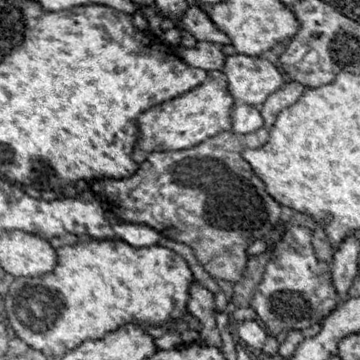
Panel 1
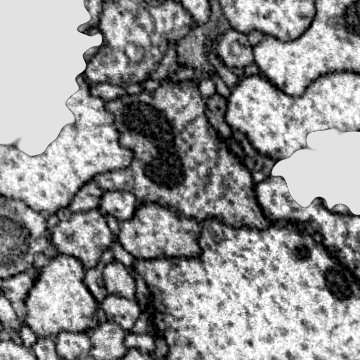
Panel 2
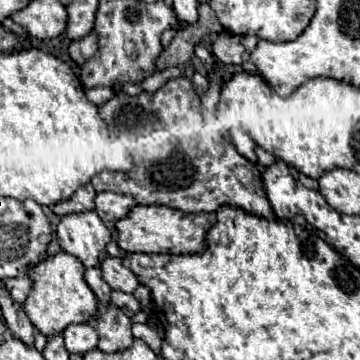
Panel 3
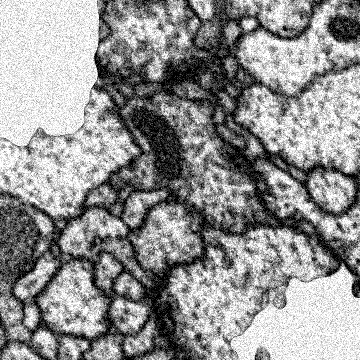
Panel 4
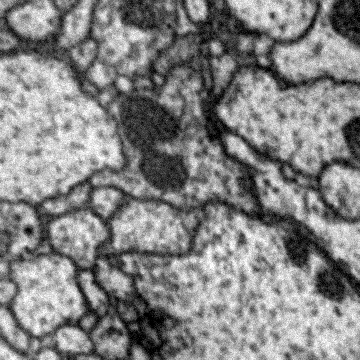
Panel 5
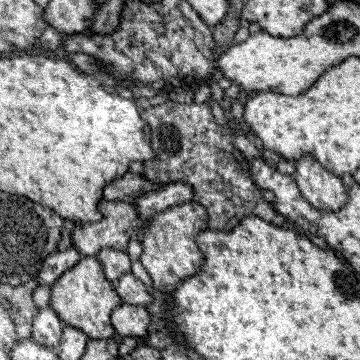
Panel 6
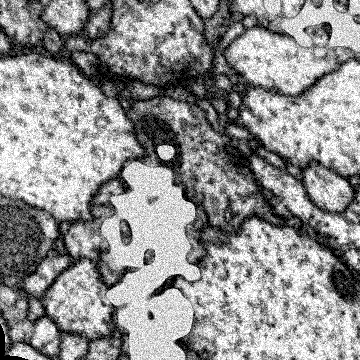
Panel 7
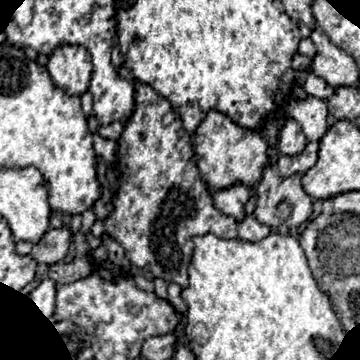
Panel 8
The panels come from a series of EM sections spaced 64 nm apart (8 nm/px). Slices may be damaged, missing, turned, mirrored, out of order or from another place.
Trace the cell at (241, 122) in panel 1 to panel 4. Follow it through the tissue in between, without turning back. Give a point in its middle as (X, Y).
(139, 203)

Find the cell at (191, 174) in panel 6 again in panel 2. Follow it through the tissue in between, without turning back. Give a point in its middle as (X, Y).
(179, 161)

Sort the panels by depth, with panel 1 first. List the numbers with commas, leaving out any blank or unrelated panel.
1, 5, 3, 2, 8, 4, 7, 6

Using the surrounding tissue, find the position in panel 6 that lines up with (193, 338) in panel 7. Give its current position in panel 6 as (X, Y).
(196, 344)

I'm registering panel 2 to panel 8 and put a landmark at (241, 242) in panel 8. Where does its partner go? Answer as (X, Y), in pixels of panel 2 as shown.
(96, 181)

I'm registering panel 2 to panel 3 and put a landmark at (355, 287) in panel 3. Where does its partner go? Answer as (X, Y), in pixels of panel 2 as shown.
(345, 291)

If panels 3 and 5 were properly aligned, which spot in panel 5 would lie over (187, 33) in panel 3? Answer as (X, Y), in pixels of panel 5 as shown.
(198, 33)

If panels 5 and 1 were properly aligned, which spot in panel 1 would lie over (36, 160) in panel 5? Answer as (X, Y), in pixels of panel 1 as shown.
(319, 132)

